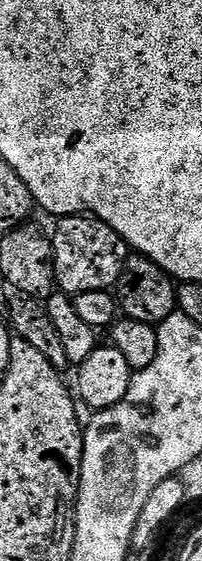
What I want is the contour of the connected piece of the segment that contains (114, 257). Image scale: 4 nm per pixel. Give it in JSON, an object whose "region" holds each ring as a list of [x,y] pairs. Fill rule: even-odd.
{"region":[[[90,215],[65,217],[51,237],[55,256],[55,285],[68,295],[101,292],[118,286],[119,276],[129,256],[129,246],[104,221]]]}

